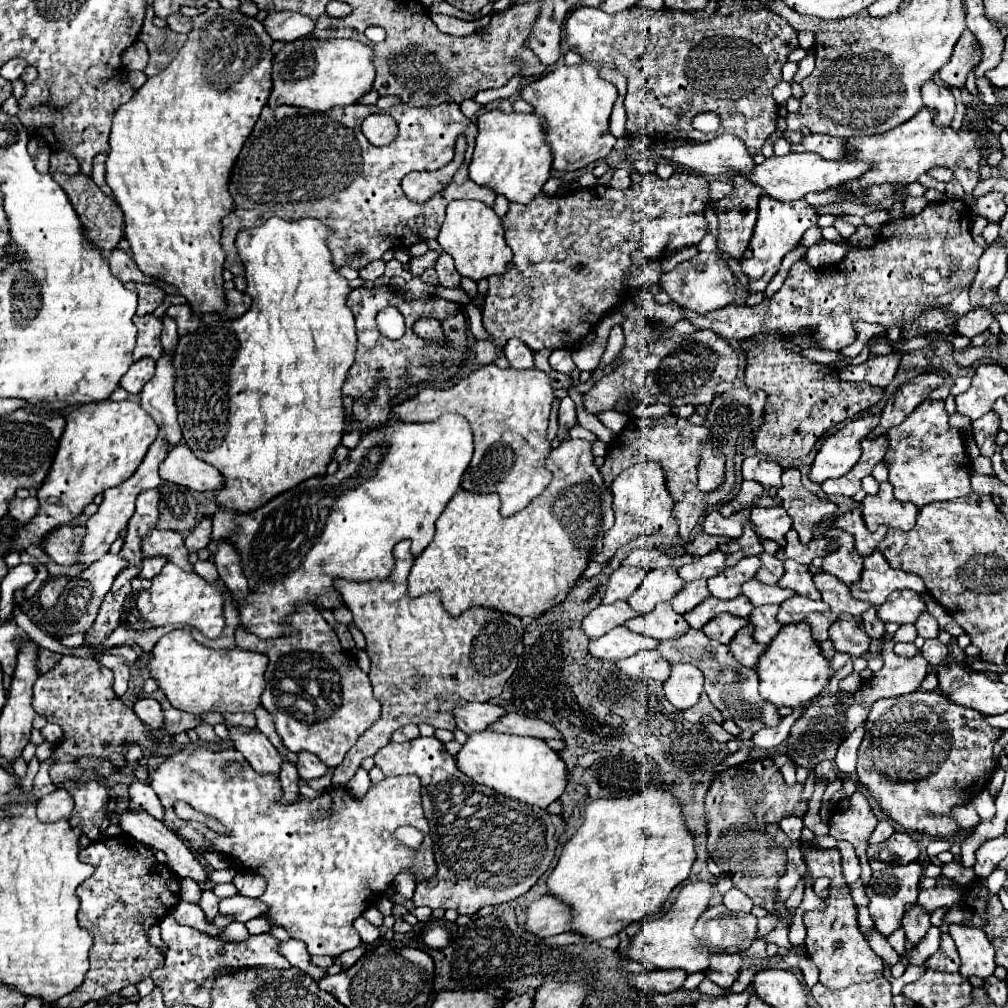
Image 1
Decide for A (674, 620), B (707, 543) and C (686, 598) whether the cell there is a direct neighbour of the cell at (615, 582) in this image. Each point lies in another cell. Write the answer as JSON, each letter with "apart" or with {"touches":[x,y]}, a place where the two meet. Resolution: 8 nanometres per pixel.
{"A":"apart","B":"apart","C":"apart"}

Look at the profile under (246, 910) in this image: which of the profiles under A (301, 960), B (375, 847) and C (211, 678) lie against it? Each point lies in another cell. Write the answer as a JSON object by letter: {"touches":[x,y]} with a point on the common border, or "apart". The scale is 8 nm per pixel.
{"A":"apart","B":{"touches":[262,904]},"C":"apart"}

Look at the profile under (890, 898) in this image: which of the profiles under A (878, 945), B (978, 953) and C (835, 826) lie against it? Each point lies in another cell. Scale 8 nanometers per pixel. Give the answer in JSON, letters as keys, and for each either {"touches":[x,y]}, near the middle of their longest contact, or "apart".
{"A":{"touches":[882,932]},"B":"apart","C":{"touches":[869,879]}}

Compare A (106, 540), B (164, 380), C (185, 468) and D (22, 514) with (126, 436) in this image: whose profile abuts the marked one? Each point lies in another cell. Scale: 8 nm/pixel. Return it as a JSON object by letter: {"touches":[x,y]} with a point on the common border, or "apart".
{"A":{"touches":[137,467]},"B":{"touches":[148,413]},"C":"apart","D":{"touches":[36,510]}}

